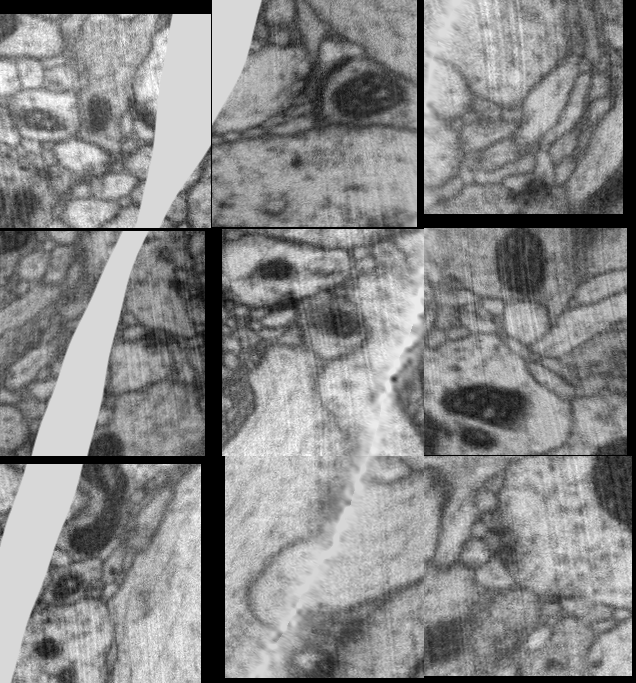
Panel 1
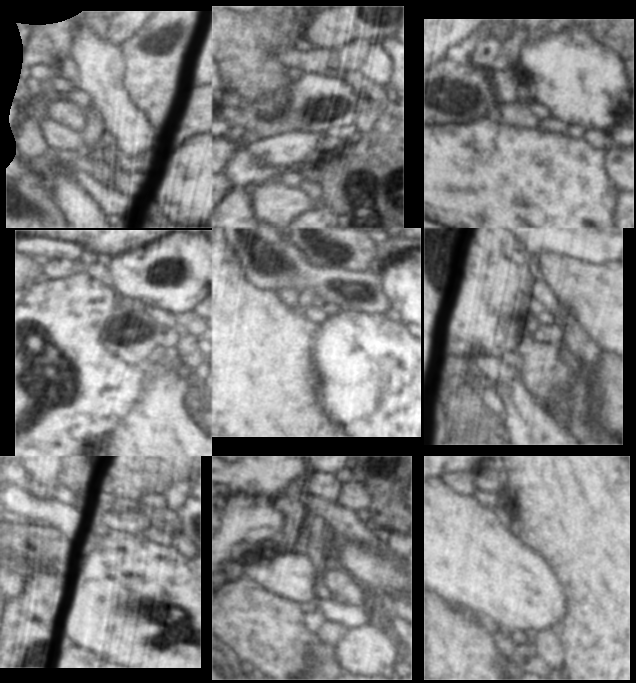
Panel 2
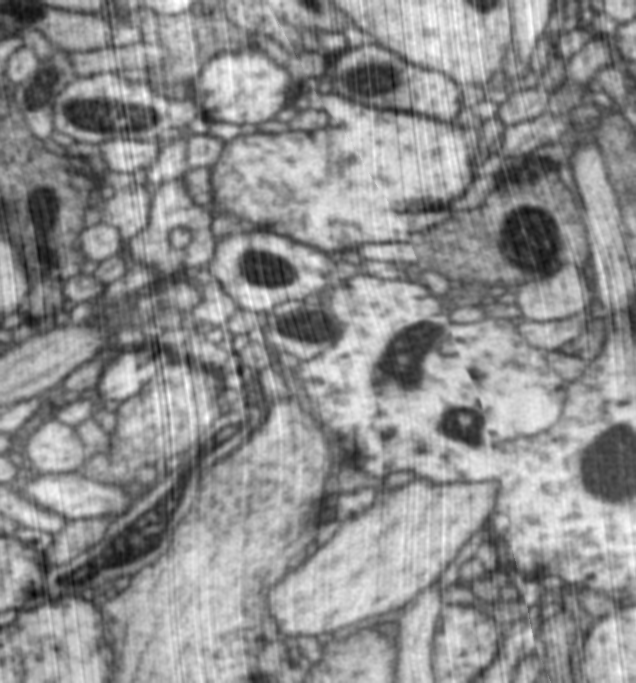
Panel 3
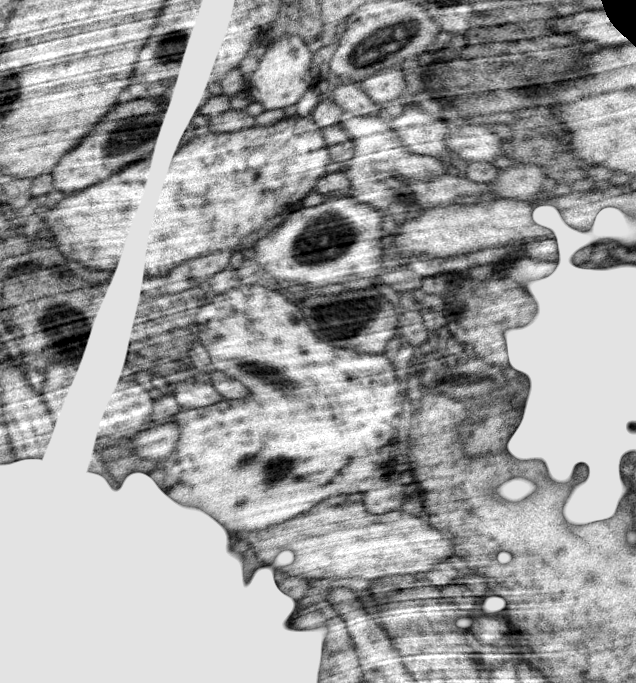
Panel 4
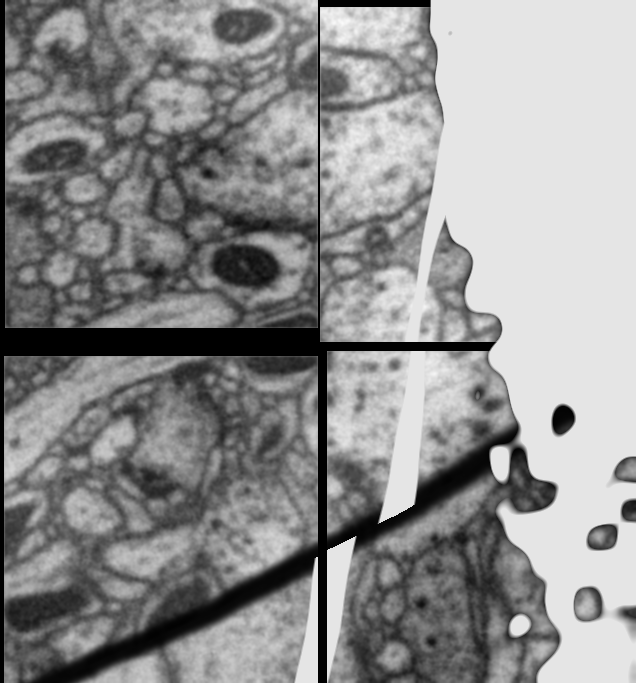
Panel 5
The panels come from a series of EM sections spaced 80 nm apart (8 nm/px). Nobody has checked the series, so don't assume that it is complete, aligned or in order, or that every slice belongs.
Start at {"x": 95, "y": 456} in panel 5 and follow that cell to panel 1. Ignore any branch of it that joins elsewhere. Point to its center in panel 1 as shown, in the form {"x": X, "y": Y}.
{"x": 131, "y": 365}

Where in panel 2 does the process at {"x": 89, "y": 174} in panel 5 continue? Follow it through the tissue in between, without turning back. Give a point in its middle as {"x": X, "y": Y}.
{"x": 288, "y": 150}

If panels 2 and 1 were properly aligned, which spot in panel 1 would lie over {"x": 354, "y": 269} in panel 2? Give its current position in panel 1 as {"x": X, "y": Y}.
{"x": 77, "y": 559}

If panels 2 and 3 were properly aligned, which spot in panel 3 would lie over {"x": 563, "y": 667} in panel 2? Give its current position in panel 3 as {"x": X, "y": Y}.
{"x": 254, "y": 681}

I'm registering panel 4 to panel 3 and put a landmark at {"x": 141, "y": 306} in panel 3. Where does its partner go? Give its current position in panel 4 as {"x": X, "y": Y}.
{"x": 485, "y": 217}

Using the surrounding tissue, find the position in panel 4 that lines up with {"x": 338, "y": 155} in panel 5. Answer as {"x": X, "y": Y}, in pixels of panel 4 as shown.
{"x": 167, "y": 202}

